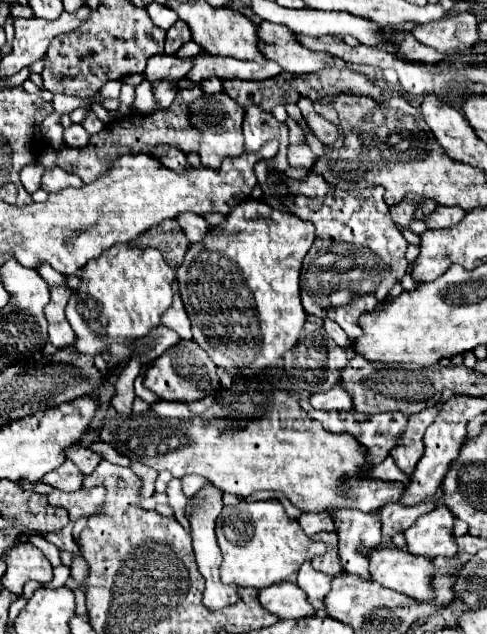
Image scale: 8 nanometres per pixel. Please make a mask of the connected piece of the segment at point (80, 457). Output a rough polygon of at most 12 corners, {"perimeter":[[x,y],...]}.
{"perimeter":[[89,448],[69,450],[83,474],[93,474],[103,458]]}

